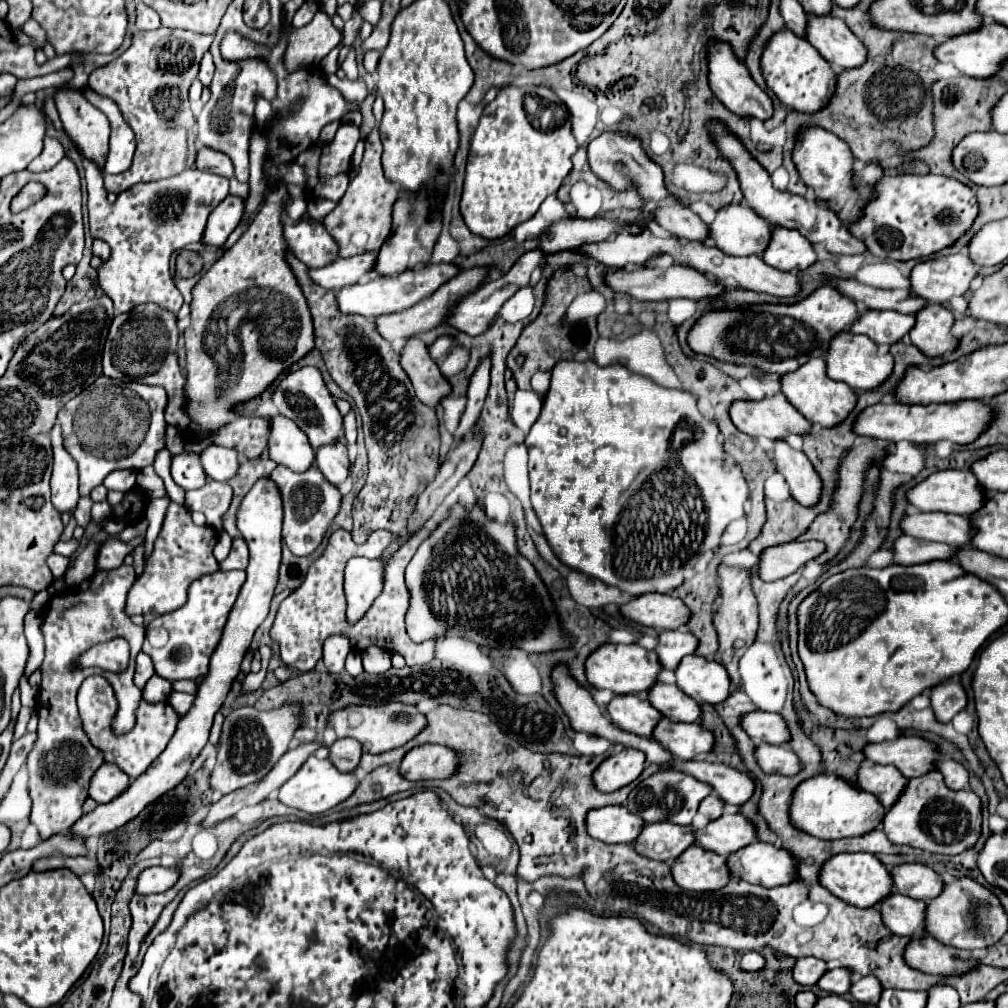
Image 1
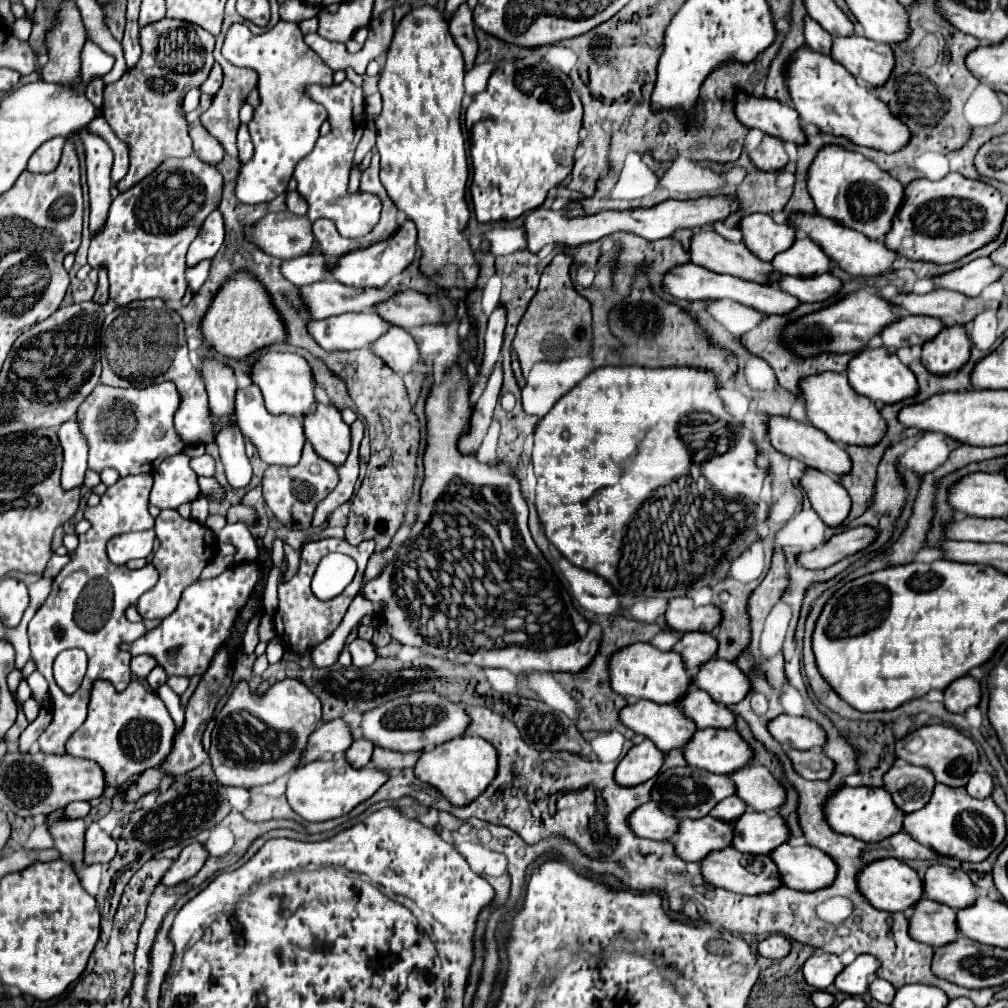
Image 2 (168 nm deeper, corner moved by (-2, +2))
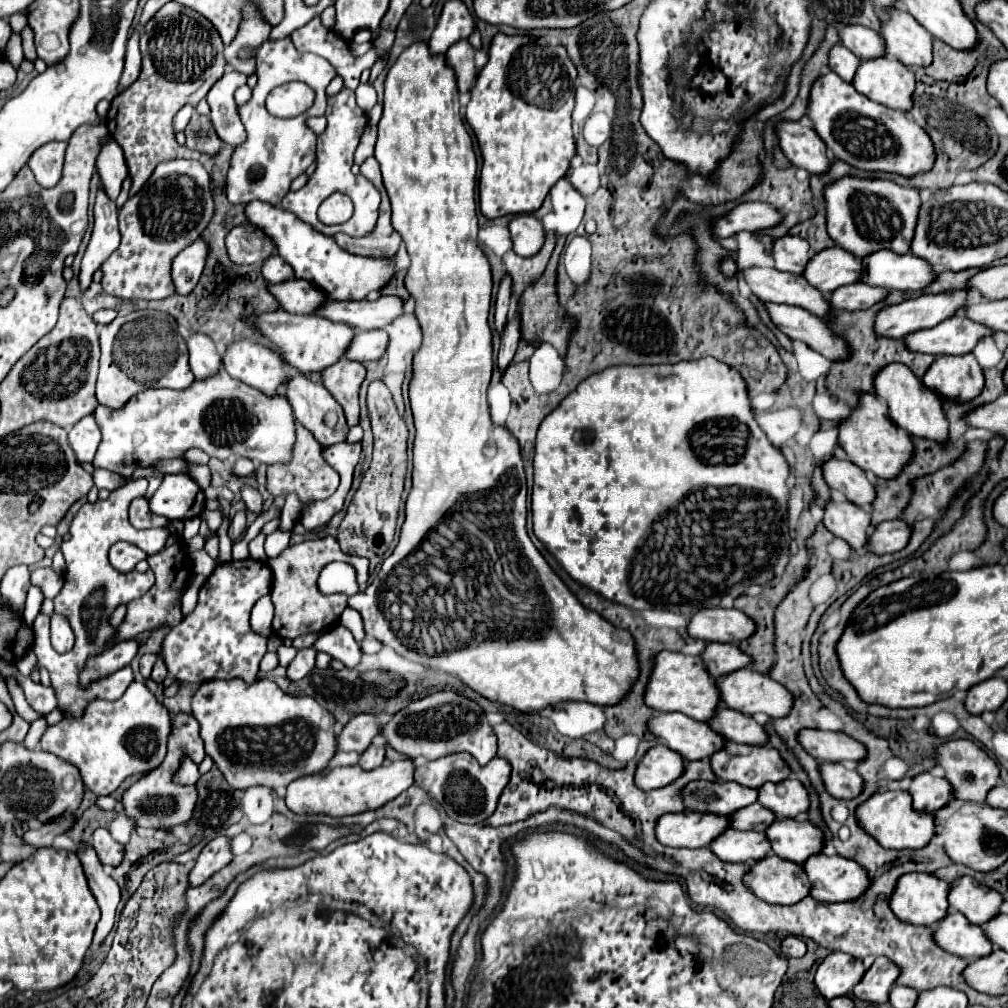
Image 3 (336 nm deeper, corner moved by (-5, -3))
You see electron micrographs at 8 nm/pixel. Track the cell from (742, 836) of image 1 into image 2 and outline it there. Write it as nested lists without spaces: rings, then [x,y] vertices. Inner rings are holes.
[[[750,809],[734,823],[734,831],[734,847],[744,853],[768,855],[772,853],[772,849],[780,847],[790,839],[788,823],[778,811],[772,811],[768,815]]]

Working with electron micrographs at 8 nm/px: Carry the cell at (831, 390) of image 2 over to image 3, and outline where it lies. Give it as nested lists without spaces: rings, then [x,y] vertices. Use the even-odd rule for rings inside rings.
[[[859,392],[859,406],[837,424],[839,430],[839,446],[845,450],[847,458],[863,468],[869,474],[875,474],[879,478],[893,478],[893,474],[899,474],[899,468],[905,466],[905,462],[913,454],[913,444],[907,434],[907,430],[895,426],[887,412],[887,402],[881,402],[877,394]]]

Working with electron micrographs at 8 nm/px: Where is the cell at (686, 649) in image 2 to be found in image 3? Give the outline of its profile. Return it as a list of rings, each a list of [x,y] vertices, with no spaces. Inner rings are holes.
[[[707,642],[701,652],[701,658],[707,664],[707,672],[713,680],[739,668],[745,668],[751,662],[751,658],[747,658],[735,644],[719,644],[719,642]]]

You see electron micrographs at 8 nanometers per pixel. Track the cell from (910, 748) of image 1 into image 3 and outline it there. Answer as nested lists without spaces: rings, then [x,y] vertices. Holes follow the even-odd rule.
[[[955,738],[949,742],[941,742],[935,748],[935,766],[945,770],[945,780],[951,782],[953,798],[961,800],[973,800],[973,802],[985,802],[987,790],[999,782],[999,766],[993,758],[989,758],[975,742],[965,738]]]

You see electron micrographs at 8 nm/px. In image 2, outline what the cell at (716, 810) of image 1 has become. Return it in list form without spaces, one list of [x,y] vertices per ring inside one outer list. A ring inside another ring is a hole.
[[[732,795],[732,797],[720,801],[720,803],[710,811],[710,815],[712,815],[714,819],[734,823],[736,819],[740,819],[740,817],[744,815],[746,809],[748,809],[748,805],[746,805],[738,795]]]

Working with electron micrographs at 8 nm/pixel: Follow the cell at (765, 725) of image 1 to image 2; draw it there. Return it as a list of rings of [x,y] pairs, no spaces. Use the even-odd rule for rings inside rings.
[[[780,715],[768,723],[768,731],[776,741],[784,745],[784,749],[816,749],[824,747],[826,731],[808,717],[792,717]]]

